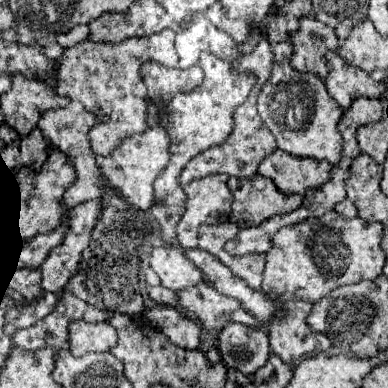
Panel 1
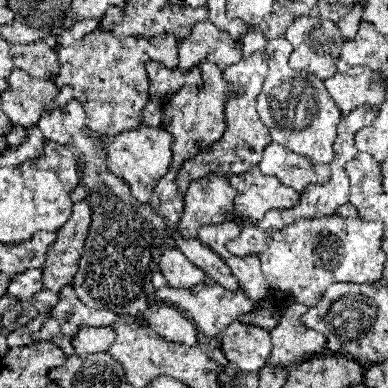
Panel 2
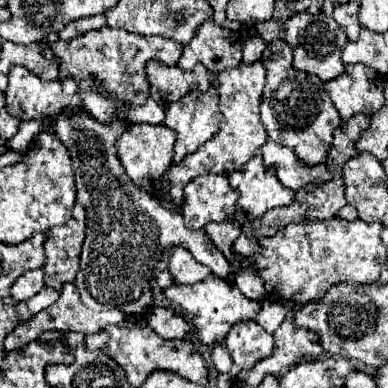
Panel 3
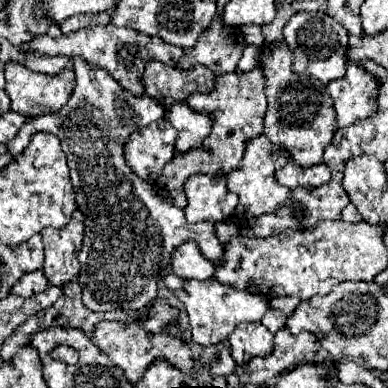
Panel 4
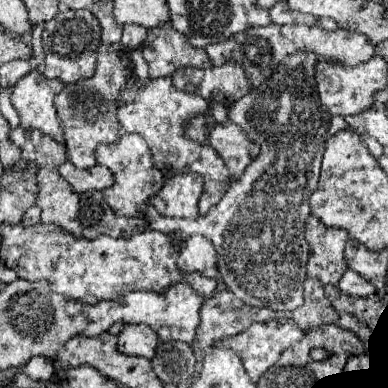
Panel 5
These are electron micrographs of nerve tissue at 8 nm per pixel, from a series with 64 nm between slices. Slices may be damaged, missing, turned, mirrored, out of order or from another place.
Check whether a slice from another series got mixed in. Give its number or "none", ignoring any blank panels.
none

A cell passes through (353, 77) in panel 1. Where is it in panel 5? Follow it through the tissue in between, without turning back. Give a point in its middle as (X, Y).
(32, 97)

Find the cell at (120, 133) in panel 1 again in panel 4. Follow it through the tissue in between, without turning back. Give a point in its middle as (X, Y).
(124, 53)

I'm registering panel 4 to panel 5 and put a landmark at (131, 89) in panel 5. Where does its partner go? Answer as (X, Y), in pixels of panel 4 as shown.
(256, 89)

